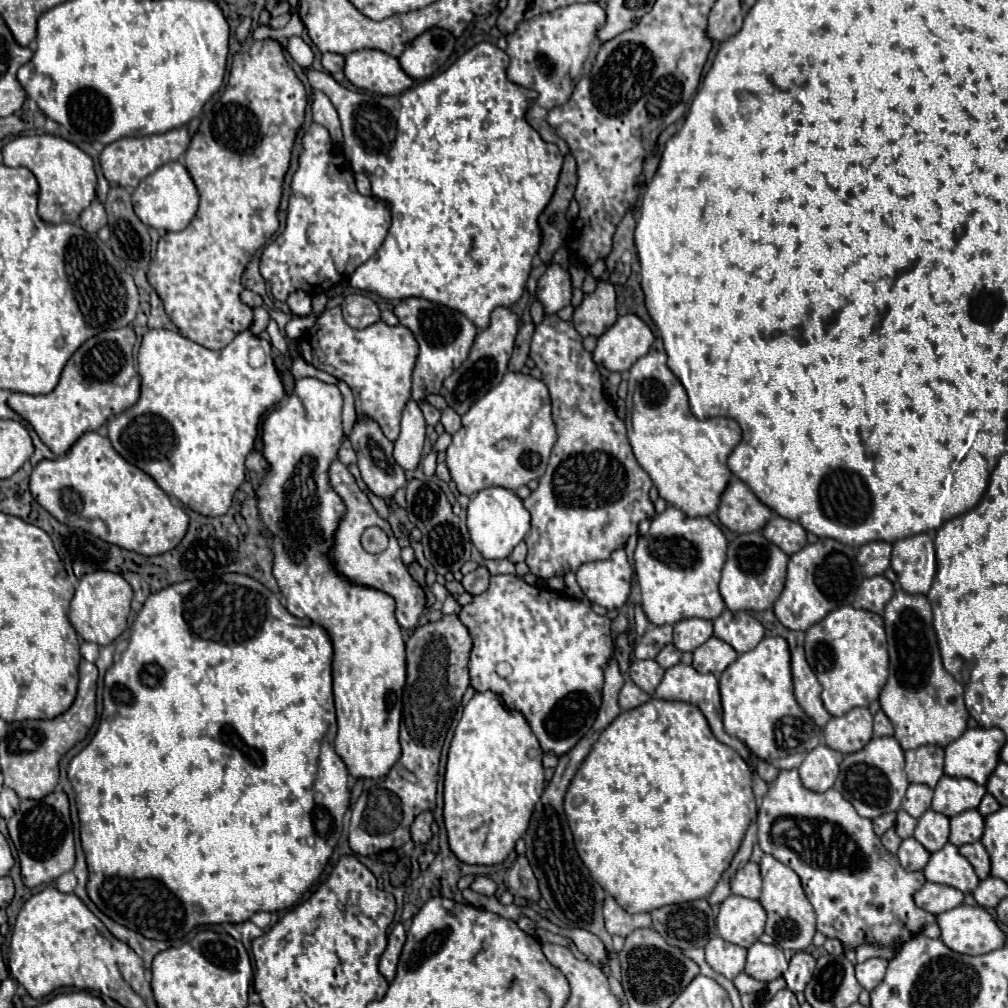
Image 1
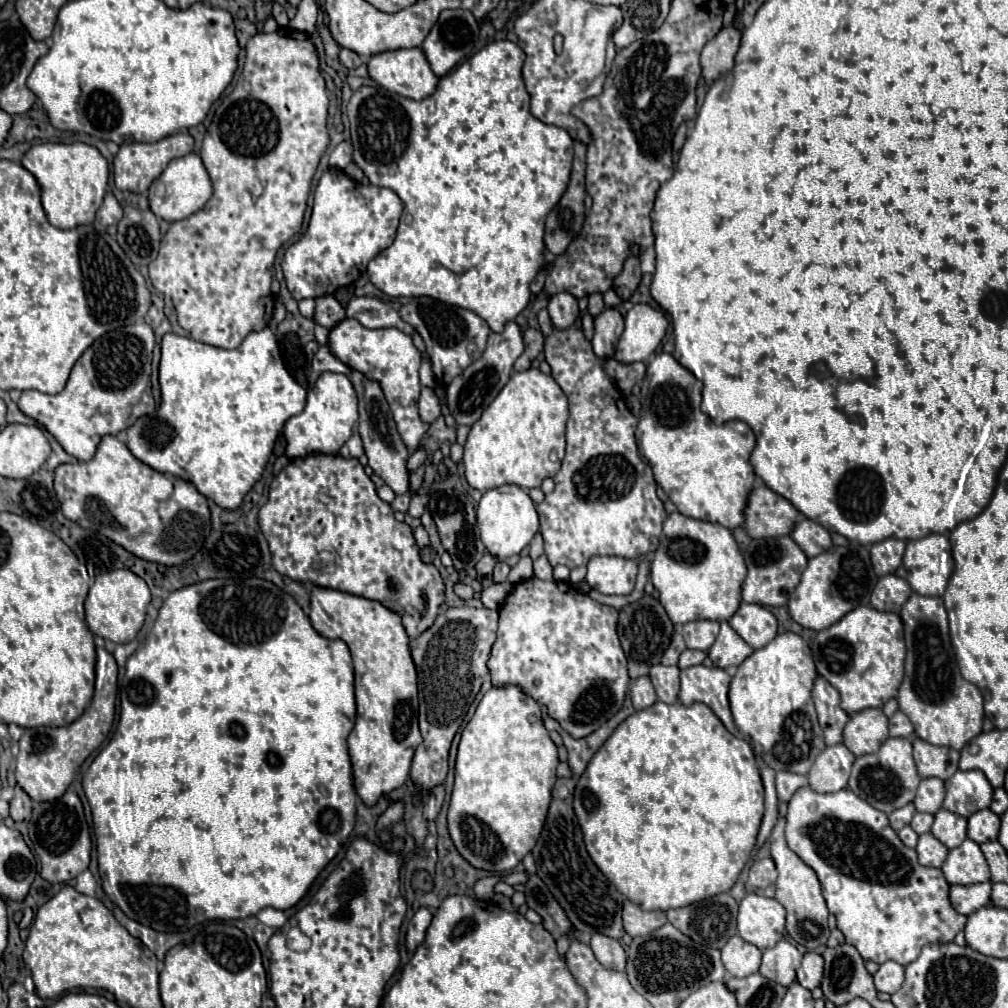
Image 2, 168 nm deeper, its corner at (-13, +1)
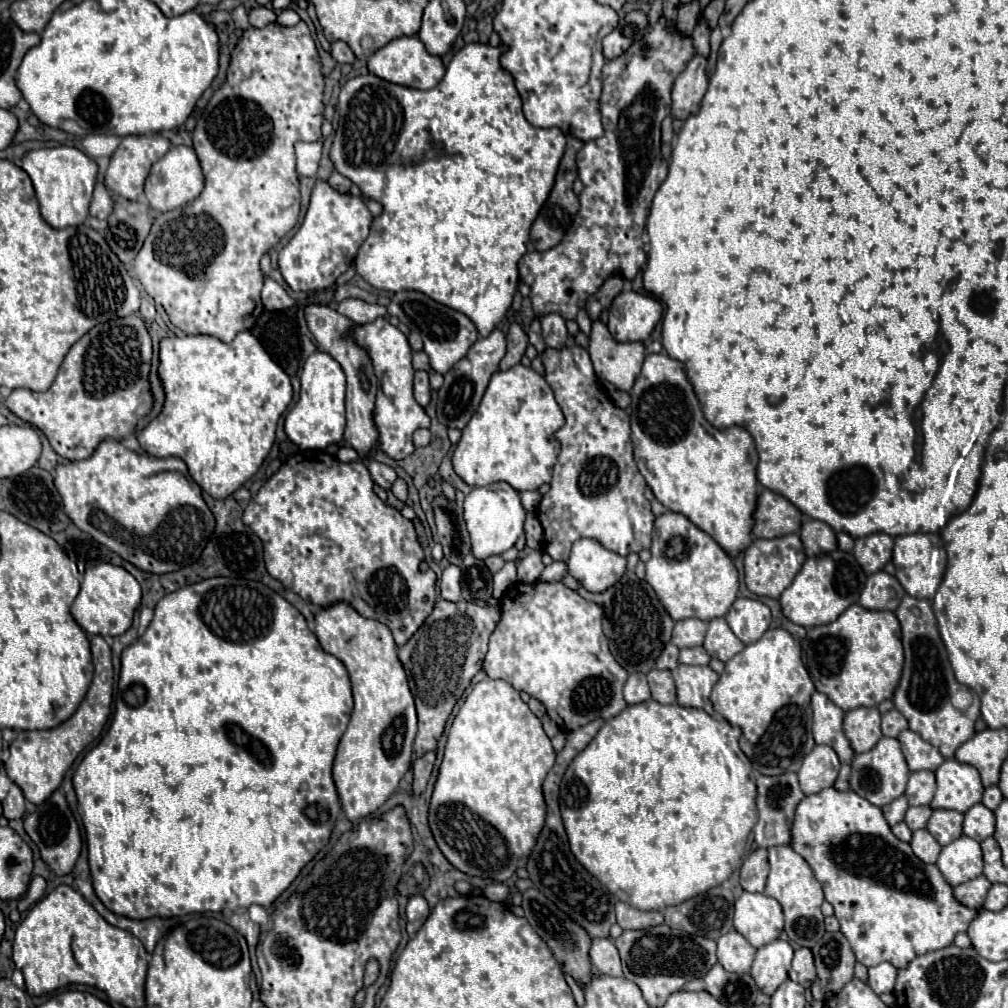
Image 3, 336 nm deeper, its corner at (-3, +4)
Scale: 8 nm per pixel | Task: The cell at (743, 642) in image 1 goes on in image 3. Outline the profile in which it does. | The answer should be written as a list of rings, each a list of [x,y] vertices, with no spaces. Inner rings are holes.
[[[737,598],[725,616],[727,624],[743,644],[757,642],[771,624],[771,610],[751,598]]]

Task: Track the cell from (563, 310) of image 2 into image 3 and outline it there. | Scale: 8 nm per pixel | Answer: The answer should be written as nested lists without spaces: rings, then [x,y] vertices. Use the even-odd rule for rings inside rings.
[[[559,314],[543,316],[541,318],[541,328],[543,328],[543,340],[549,348],[553,348],[553,350],[565,348],[567,328],[565,328],[565,320]]]

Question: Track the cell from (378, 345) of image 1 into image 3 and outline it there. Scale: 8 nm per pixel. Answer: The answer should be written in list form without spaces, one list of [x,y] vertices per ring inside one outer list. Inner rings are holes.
[[[377,318],[369,324],[359,326],[355,330],[355,338],[359,346],[365,346],[369,350],[375,366],[375,374],[379,378],[379,390],[377,390],[375,412],[373,412],[373,422],[379,432],[377,448],[393,460],[403,460],[415,452],[413,432],[417,428],[429,428],[431,424],[425,408],[421,408],[413,398],[413,366],[409,360],[413,350],[407,342],[407,336],[399,328],[389,324],[385,318]]]

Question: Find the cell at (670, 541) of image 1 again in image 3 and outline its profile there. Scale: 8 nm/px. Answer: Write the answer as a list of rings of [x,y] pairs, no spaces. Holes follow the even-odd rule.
[[[661,514],[655,518],[653,530],[647,582],[657,592],[669,616],[673,620],[699,618],[705,622],[725,616],[739,592],[739,576],[731,556],[709,534],[693,526],[683,514]]]

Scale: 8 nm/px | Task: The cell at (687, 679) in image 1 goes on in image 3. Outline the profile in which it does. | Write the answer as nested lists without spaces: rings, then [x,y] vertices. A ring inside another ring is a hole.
[[[679,664],[673,670],[673,680],[677,686],[677,702],[685,708],[699,708],[707,714],[715,714],[709,694],[719,680],[719,676],[709,666],[687,666]]]

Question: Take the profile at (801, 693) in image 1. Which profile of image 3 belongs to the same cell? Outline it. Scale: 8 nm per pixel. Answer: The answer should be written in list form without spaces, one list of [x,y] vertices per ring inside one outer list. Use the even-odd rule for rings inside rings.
[[[815,692],[811,698],[811,708],[813,708],[813,736],[817,744],[827,744],[831,746],[839,760],[841,760],[841,770],[839,776],[833,784],[835,790],[851,790],[849,788],[849,772],[851,772],[851,760],[855,756],[845,732],[843,732],[843,716],[845,712],[837,708],[825,694]]]

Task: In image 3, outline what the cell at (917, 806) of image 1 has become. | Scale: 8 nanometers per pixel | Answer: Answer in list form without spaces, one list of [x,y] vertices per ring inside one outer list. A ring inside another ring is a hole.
[[[913,772],[905,790],[909,806],[923,806],[933,800],[935,794],[935,774],[933,772]]]

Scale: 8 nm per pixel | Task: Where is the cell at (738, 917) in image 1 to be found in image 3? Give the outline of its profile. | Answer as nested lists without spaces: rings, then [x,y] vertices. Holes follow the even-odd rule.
[[[743,892],[737,902],[735,902],[735,930],[745,936],[751,946],[761,948],[773,940],[779,938],[781,930],[783,930],[783,910],[781,904],[775,898],[769,898],[765,894],[751,894],[751,892]]]

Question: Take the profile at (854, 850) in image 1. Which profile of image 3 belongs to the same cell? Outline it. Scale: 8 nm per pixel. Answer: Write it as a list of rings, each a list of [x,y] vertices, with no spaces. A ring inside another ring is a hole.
[[[827,788],[819,794],[805,796],[791,822],[791,846],[813,868],[823,886],[825,900],[835,908],[841,932],[849,940],[857,960],[867,968],[881,962],[891,962],[895,968],[907,968],[913,956],[951,946],[953,938],[959,932],[967,932],[971,920],[977,916],[977,910],[957,902],[953,886],[941,876],[939,868],[935,864],[921,862],[913,854],[911,846],[891,832],[883,812],[855,792]]]

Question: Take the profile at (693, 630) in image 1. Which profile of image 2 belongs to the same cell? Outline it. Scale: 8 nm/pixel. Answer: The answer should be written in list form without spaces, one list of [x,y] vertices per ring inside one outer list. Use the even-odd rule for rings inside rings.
[[[703,619],[691,621],[681,627],[681,633],[683,633],[687,649],[707,651],[719,635],[719,623],[717,621],[703,621]]]

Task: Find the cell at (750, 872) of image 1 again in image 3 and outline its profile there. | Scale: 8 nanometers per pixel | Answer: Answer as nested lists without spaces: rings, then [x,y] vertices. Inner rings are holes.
[[[757,848],[751,852],[751,856],[741,866],[741,886],[747,892],[763,892],[765,880],[769,874],[769,862],[767,862],[767,850]]]

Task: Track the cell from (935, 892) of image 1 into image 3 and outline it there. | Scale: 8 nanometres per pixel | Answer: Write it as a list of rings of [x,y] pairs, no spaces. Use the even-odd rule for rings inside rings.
[[[977,876],[977,878],[973,878],[973,880],[965,882],[965,884],[955,886],[953,892],[955,892],[955,898],[961,904],[965,904],[965,906],[969,906],[973,910],[979,910],[983,906],[983,902],[985,902],[985,896],[987,896],[989,888],[991,888],[991,882],[985,876]]]

